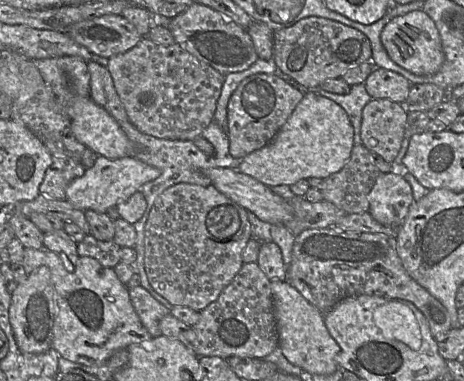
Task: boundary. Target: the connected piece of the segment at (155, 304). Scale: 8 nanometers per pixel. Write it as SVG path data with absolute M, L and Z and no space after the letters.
M141 285L128 288L128 290L132 305L143 326L152 338L161 336L159 322L170 313L170 310L153 298Z

